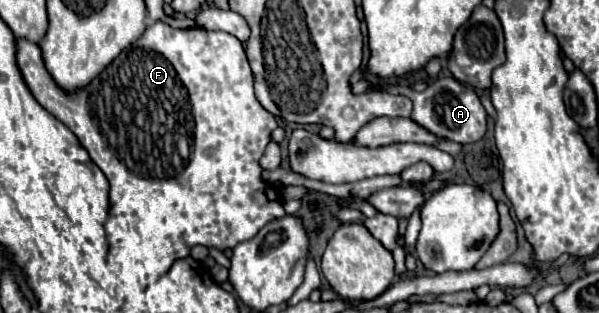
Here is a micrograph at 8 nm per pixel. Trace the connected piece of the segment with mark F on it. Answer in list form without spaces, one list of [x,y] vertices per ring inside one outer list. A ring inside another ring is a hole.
[[[158,20],[152,26],[148,26],[146,32],[134,42],[134,46],[126,48],[100,76],[96,76],[86,88],[80,88],[74,94],[66,94],[64,90],[60,90],[54,84],[48,70],[44,68],[42,54],[38,54],[38,46],[34,42],[28,42],[24,38],[16,38],[16,62],[18,62],[18,68],[22,72],[24,82],[28,84],[32,96],[36,98],[36,102],[76,134],[80,146],[90,154],[92,162],[104,172],[104,176],[110,182],[110,216],[118,216],[118,224],[104,224],[108,244],[110,244],[108,267],[112,270],[114,280],[118,280],[120,284],[132,284],[132,296],[146,296],[146,294],[143,295],[146,288],[156,284],[158,278],[162,278],[164,274],[168,274],[168,270],[172,268],[172,264],[176,260],[188,258],[190,250],[196,244],[202,244],[206,248],[216,248],[216,250],[224,252],[224,250],[234,248],[236,244],[240,244],[244,240],[254,238],[258,234],[258,230],[264,228],[270,220],[280,218],[280,216],[286,214],[286,210],[282,206],[280,192],[276,188],[268,186],[262,180],[262,166],[258,162],[260,156],[262,156],[262,150],[270,142],[270,136],[272,136],[272,132],[274,132],[274,128],[278,124],[276,124],[276,118],[254,96],[254,78],[252,78],[250,64],[246,60],[244,46],[232,34],[202,30],[198,26],[188,28],[188,30],[180,30],[180,28],[172,28],[170,24]],[[118,126],[122,126],[122,134],[120,134],[122,136],[122,152],[120,152],[118,134],[114,132],[114,128],[118,128]]]

